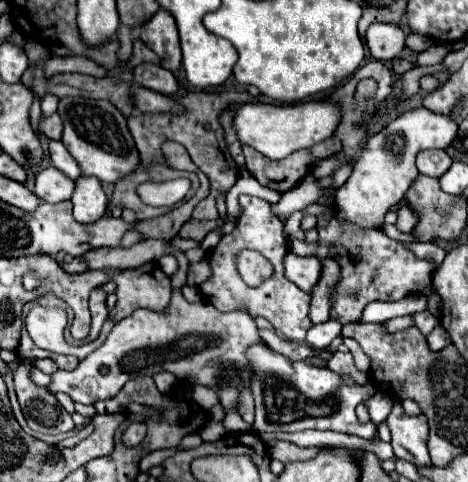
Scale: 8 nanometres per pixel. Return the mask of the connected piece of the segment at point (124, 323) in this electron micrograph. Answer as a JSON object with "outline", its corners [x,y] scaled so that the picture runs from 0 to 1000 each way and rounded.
{"outline":[[[380,600],[368,604],[363,633],[350,645],[291,641],[269,662],[252,666],[231,691],[214,724],[197,728],[158,770],[120,770],[111,778],[111,815],[145,815],[162,836],[197,840],[209,828],[239,828],[269,790],[295,778],[333,778],[363,770],[380,786],[415,786],[423,799],[440,799],[470,820],[470,840],[487,853],[479,886],[491,898],[530,894],[534,882],[504,857],[504,832],[517,803],[534,799],[534,761],[526,749],[526,724],[556,707],[551,678],[534,654],[517,645],[470,649],[444,624],[402,629]]]}

